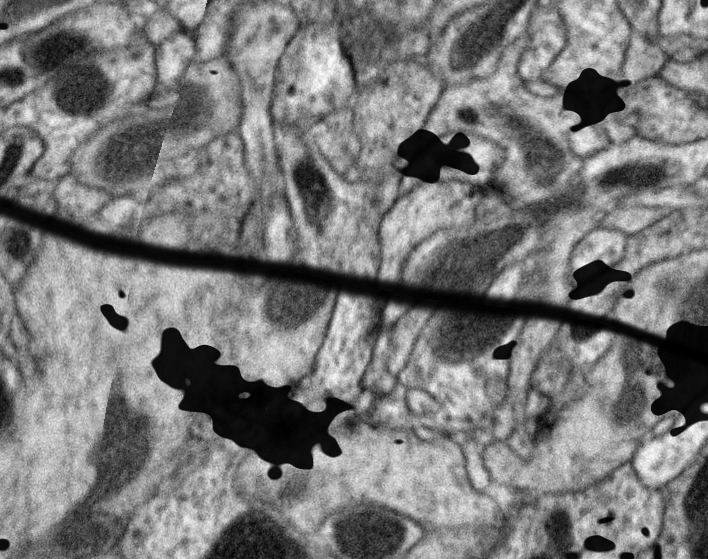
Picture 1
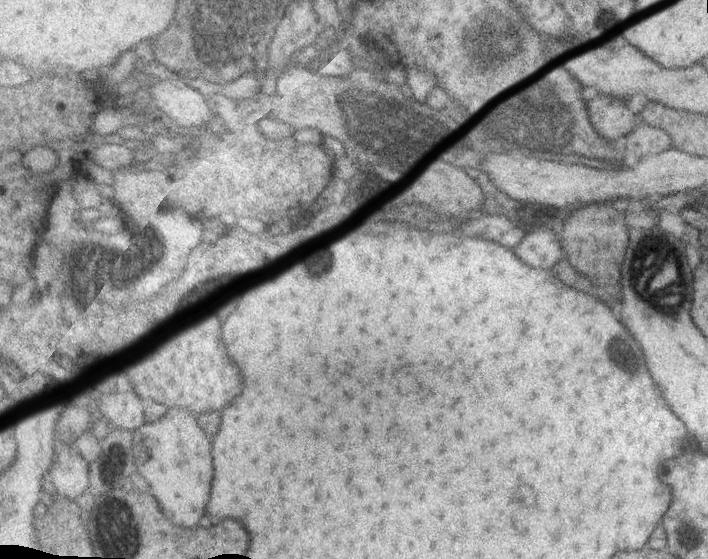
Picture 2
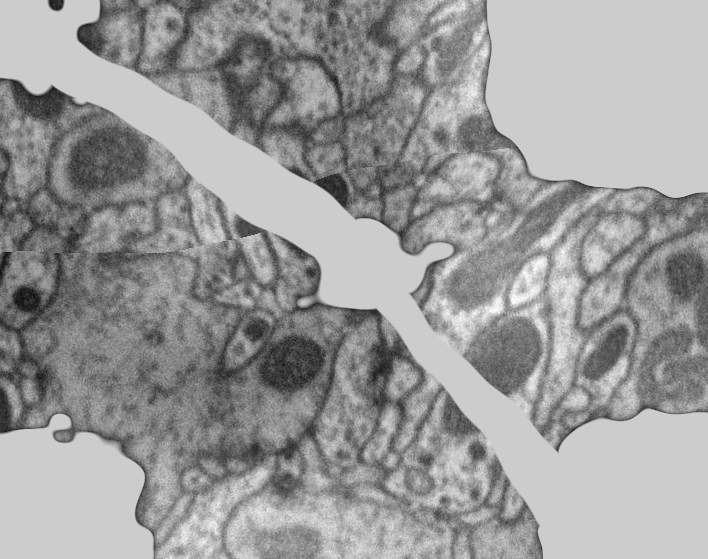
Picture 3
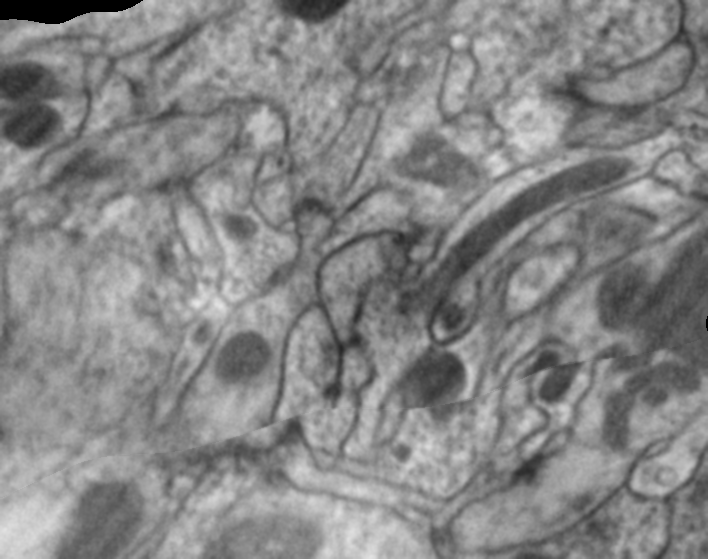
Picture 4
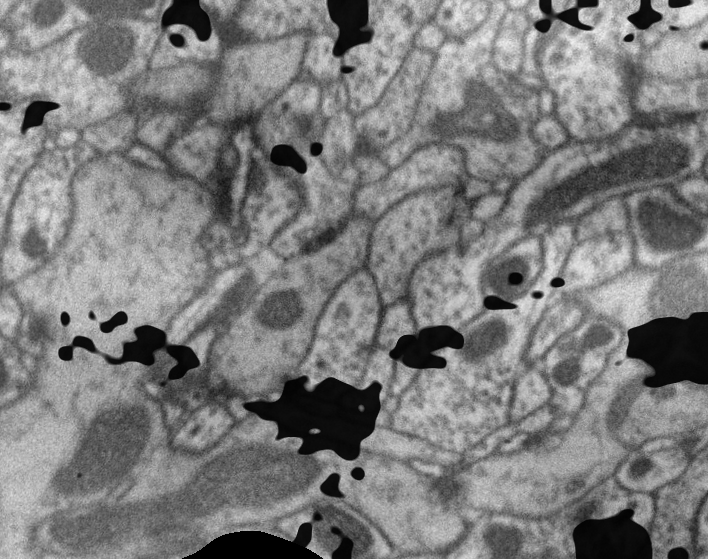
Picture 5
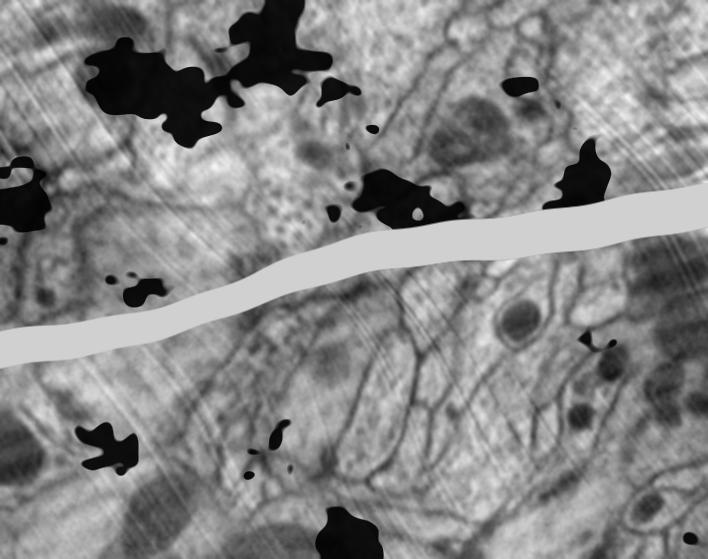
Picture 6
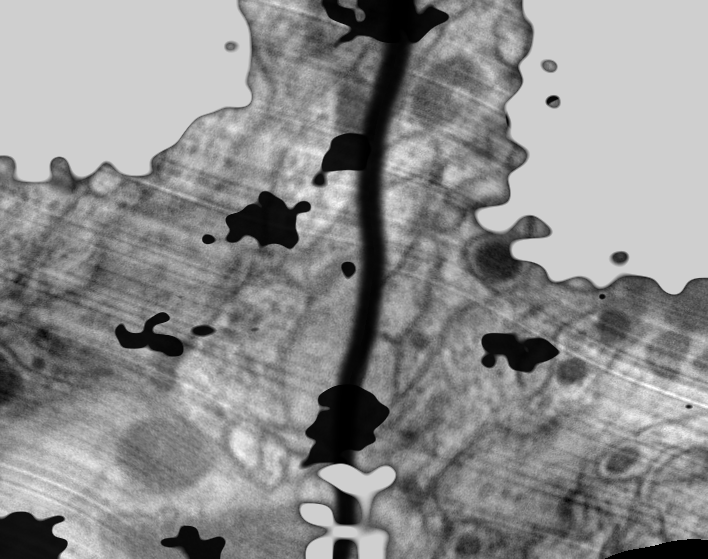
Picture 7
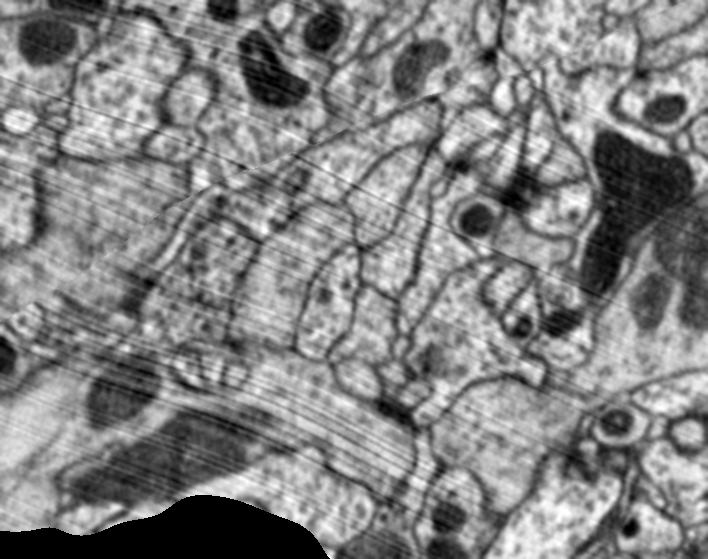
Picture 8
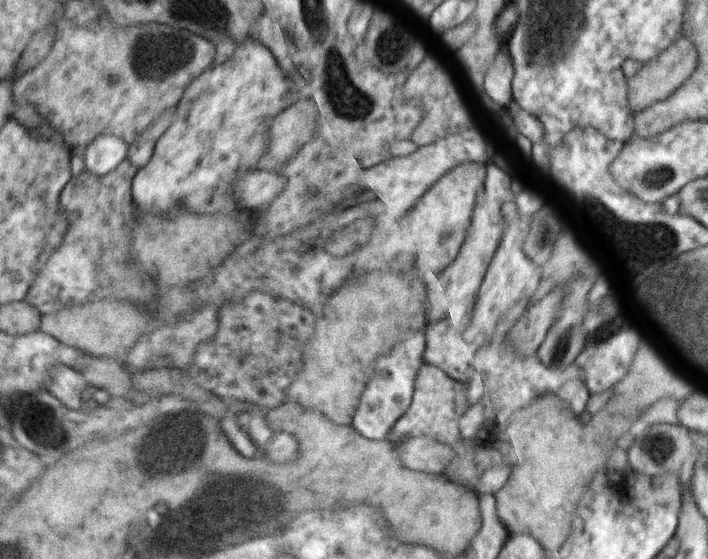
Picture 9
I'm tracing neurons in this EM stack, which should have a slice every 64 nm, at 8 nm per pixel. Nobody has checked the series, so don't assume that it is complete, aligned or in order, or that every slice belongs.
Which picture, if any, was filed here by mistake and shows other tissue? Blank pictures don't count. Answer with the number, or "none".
2

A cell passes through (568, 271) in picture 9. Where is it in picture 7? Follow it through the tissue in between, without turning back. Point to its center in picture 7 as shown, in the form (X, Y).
(544, 290)

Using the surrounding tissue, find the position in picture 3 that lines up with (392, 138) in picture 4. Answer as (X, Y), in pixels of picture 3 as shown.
(440, 109)

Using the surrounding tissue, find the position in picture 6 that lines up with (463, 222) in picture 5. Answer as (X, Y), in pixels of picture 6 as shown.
(478, 279)

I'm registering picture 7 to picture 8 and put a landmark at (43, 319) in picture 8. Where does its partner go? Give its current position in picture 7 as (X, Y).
(59, 362)

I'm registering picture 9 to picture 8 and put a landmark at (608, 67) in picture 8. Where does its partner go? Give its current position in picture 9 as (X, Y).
(595, 138)

